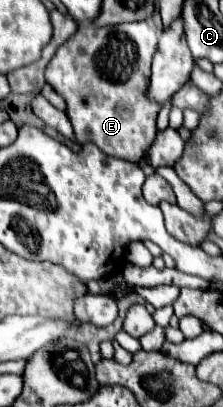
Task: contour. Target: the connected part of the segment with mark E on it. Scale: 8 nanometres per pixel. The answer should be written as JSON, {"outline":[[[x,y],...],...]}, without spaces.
{"outline":[[[144,19],[136,23],[122,23],[116,27],[96,27],[92,23],[80,23],[76,35],[72,35],[64,45],[58,47],[56,55],[46,67],[46,83],[64,97],[66,115],[74,127],[74,135],[80,145],[96,143],[106,155],[116,155],[132,163],[140,161],[142,153],[156,135],[156,115],[160,111],[160,105],[150,103],[144,97],[152,55],[156,53],[156,43],[158,29],[152,19]]]}

